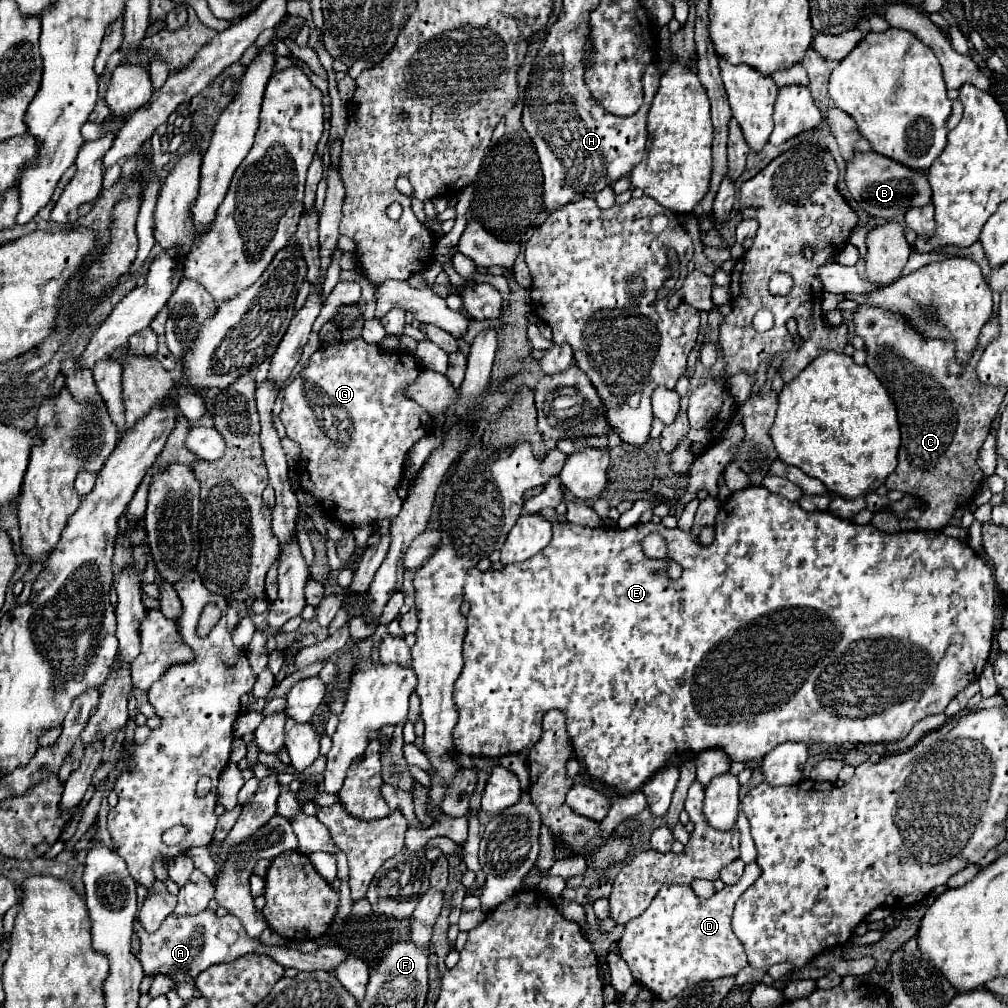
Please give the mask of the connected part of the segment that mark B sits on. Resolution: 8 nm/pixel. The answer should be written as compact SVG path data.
M856 151L852 161L846 165L844 183L848 185L852 199L872 217L880 221L896 219L900 221L910 207L920 207L930 203L932 191L926 181L924 173L916 173L912 169L904 169L902 165L896 165L896 161L890 161L888 157L882 157L874 151L860 153Z

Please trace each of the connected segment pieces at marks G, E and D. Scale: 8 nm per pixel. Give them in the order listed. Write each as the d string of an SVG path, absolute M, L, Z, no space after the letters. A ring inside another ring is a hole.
M362 337L320 347L294 381L284 389L280 421L302 449L300 485L320 499L324 511L342 525L394 519L402 509L396 487L402 479L408 451L422 439L432 417L402 395L402 385L414 381L420 363L412 353L384 353Z
M746 487L738 493L732 493L730 499L726 503L720 505L720 511L716 515L716 539L710 547L704 547L700 543L696 543L690 533L684 533L680 529L666 529L662 523L654 525L654 523L646 523L646 525L634 525L630 529L618 529L618 527L582 527L582 525L574 525L574 523L554 523L552 525L552 541L534 557L522 561L522 563L514 563L514 565L506 565L500 571L478 571L472 569L466 575L466 583L464 583L464 599L470 603L470 613L468 613L468 629L466 629L466 637L464 637L464 649L462 649L462 657L464 657L464 669L460 673L460 677L454 683L454 703L458 709L458 723L452 729L452 739L454 739L454 747L470 757L502 757L508 753L520 753L526 749L532 749L540 735L542 735L542 717L546 715L546 711L550 709L562 709L566 715L566 725L570 731L570 739L572 739L572 747L576 757L580 759L580 763L586 767L586 771L596 777L602 779L604 783L620 789L620 793L632 793L642 789L642 785L664 765L668 765L672 755L680 755L680 753L698 753L704 749L724 749L726 755L732 761L758 761L762 757L766 757L774 747L778 747L780 743L786 741L802 741L806 745L812 743L826 743L826 745L844 745L844 743L892 743L892 741L900 741L904 739L910 729L924 717L928 715L936 715L942 713L946 709L946 705L950 703L950 699L962 691L968 683L978 681L978 677L982 675L984 665L988 663L988 655L990 655L990 647L992 647L992 635L994 635L994 605L996 605L996 583L994 583L994 575L992 569L982 561L982 557L978 557L966 543L946 537L942 531L900 531L900 533L884 533L880 529L876 529L874 525L856 525L852 521L846 519L838 519L828 511L804 511L800 509L798 503L788 501L786 497L778 497L776 493L770 493L768 489L762 487ZM648 533L660 533L666 543L668 543L668 557L666 559L650 559L644 555L642 551L642 541ZM668 561L676 561L682 565L682 575L680 579L670 579L668 577Z
M756 863L746 865L738 885L726 885L710 899L700 899L690 885L666 885L658 891L650 907L636 919L624 925L618 941L622 959L628 963L634 979L656 993L660 999L670 999L682 993L688 985L736 975L748 965L742 943L734 935L730 921L738 897L760 877Z

